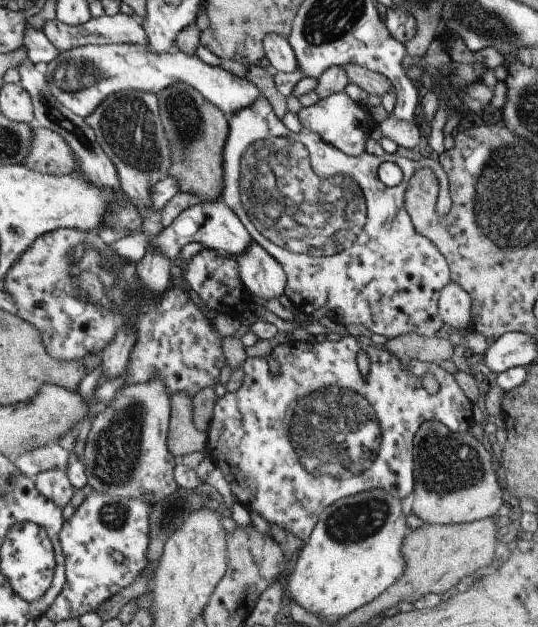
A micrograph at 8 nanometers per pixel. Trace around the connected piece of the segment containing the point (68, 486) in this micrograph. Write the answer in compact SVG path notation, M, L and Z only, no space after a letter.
M58 469L38 473L33 481L36 488L58 508L63 509L74 496L75 488L67 474Z

